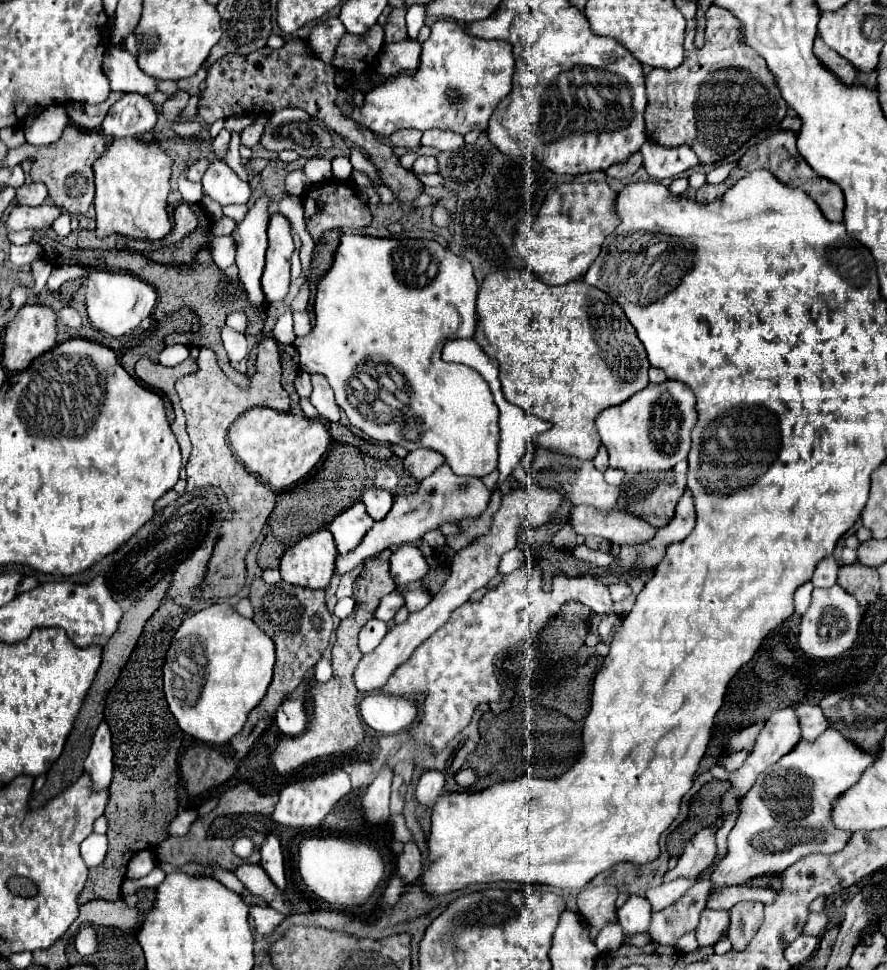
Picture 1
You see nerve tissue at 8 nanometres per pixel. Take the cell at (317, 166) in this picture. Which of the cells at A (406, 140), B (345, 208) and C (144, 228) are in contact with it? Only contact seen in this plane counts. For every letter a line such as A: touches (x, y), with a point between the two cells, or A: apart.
A: apart
B: touches (322, 183)
C: apart

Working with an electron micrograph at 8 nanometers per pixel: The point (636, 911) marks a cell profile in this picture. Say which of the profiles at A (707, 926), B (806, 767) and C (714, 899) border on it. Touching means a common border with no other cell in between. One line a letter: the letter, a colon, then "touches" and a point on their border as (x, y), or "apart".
A: apart
B: touches (649, 903)
C: apart

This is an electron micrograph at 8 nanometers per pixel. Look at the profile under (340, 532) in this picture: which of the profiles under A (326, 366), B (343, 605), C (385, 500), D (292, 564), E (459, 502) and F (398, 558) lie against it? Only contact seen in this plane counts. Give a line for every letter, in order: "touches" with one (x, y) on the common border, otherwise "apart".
A: apart
B: apart
C: touches (368, 512)
D: touches (333, 539)
E: touches (359, 544)
F: apart

